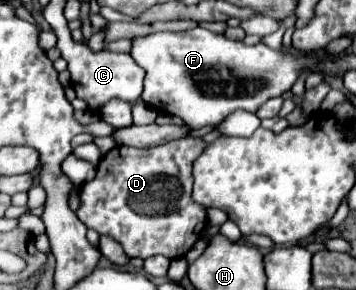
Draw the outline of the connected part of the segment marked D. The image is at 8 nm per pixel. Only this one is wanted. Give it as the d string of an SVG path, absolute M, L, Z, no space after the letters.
M187 137L147 149L137 149L127 145L111 149L99 161L95 179L81 187L83 205L77 211L77 217L85 223L85 227L95 229L101 235L103 233L111 235L115 241L119 241L127 257L141 257L141 259L147 259L151 255L165 255L169 259L183 257L201 237L201 231L207 223L207 207L195 203L191 197L191 187L193 187L191 167L207 145L209 143L205 143L201 137Z

